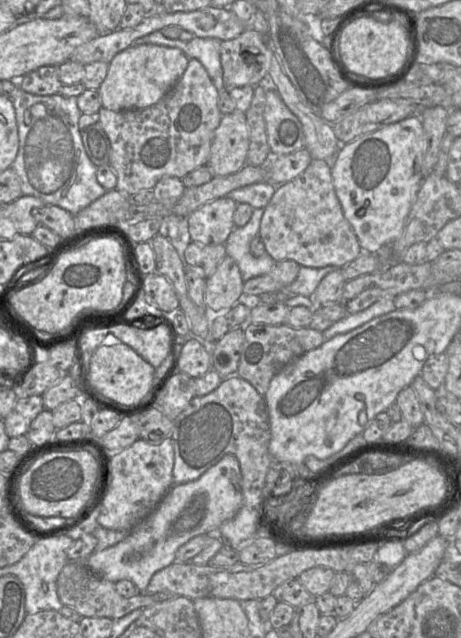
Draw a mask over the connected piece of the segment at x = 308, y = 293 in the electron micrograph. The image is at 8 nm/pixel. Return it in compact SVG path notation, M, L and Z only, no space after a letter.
M300 266L296 279L288 286L280 290L283 294L297 294L295 297L288 298L285 304L289 308L305 306L310 309L316 308L314 294L321 280L329 273L339 267L326 266L323 268L311 268Z

